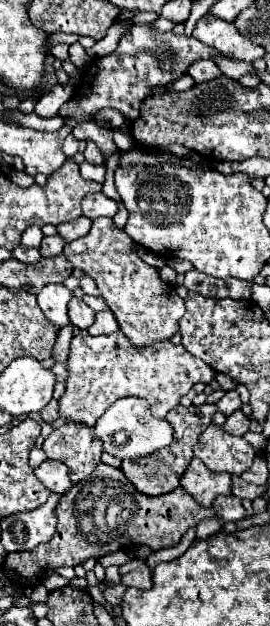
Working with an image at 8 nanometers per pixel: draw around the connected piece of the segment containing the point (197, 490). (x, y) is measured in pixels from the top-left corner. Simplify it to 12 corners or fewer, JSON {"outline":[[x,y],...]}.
{"outline":[[193,458],[181,486],[201,504],[231,494],[231,474]]}

